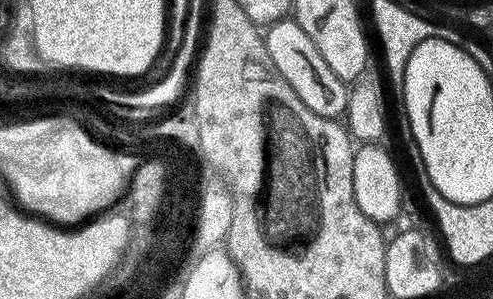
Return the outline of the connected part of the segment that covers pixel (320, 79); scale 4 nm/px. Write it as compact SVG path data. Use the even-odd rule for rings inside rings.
M293 20L271 22L265 27L264 41L270 57L270 65L284 80L288 80L288 84L292 84L292 92L296 92L296 96L304 100L307 108L312 108L316 116L335 120L345 115L346 106L349 104L347 83L342 82L340 76L332 72L332 68L328 68L324 56L316 52L316 44L312 44L304 28L300 28Z

